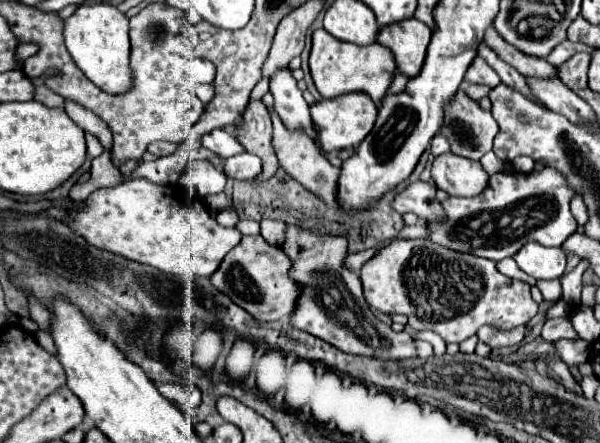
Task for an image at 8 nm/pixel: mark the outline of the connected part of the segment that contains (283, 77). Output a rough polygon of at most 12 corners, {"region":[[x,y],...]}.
{"region":[[290,69],[270,81],[274,109],[288,131],[304,131],[320,149],[310,107]]}

